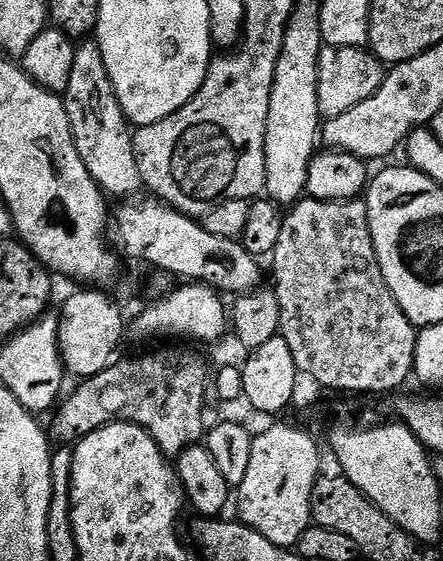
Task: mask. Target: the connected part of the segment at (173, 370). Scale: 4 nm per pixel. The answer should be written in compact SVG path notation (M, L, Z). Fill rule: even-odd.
M169 348L166 352L149 352L146 356L120 360L99 375L82 379L75 392L60 401L51 416L51 436L58 445L72 446L82 436L118 422L138 424L148 430L167 458L175 458L204 437L205 383L208 380L210 383L211 372L195 353Z

